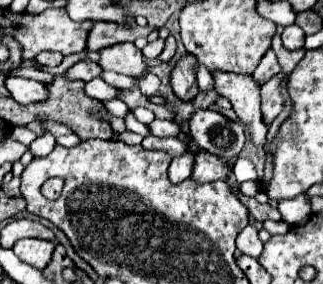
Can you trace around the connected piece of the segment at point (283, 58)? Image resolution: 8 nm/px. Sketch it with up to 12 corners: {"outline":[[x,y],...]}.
{"outline":[[272,37],[272,49],[284,73],[298,65],[306,49],[286,51],[280,37]]}

